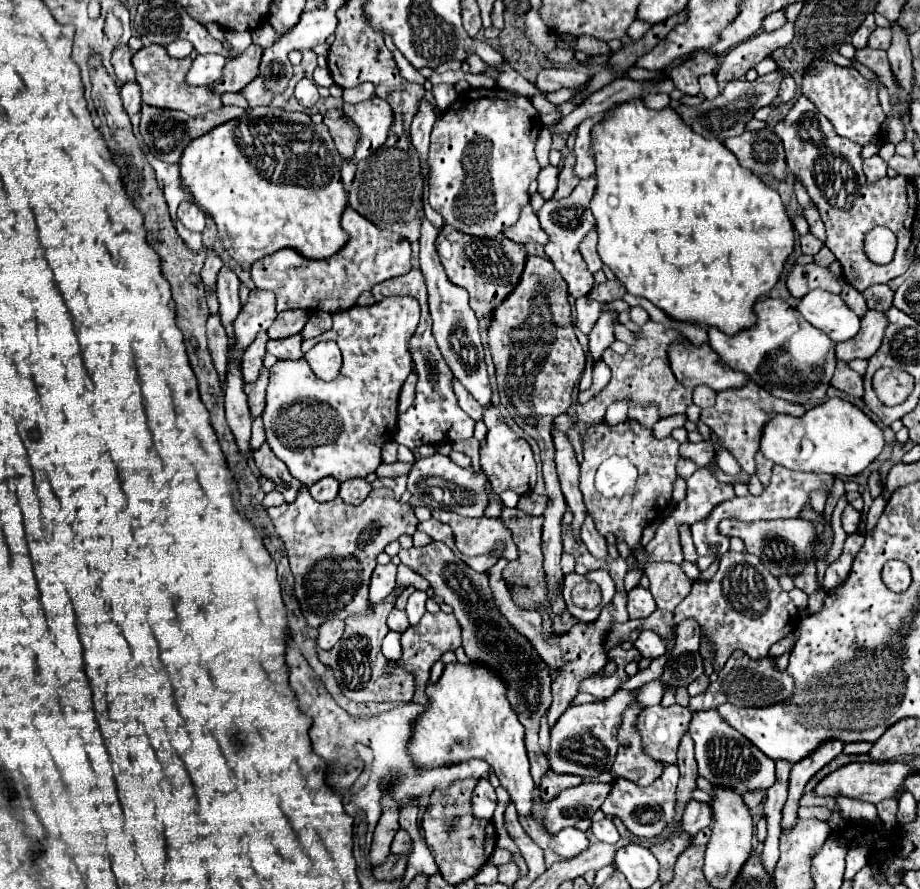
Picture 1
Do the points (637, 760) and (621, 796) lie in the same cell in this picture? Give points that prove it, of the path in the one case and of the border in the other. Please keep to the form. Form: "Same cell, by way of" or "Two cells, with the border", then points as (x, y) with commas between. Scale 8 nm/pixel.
Two cells, with the border (616, 779), (630, 780), (630, 783), (638, 784), (642, 787), (650, 786), (657, 778), (663, 775), (664, 764)

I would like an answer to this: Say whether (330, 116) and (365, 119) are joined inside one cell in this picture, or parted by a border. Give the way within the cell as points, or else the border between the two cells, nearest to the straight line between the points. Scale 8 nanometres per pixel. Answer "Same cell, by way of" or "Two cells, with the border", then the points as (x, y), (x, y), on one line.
Two cells, with the border (342, 108), (343, 112), (358, 126), (358, 142), (357, 147), (354, 149), (353, 159)

